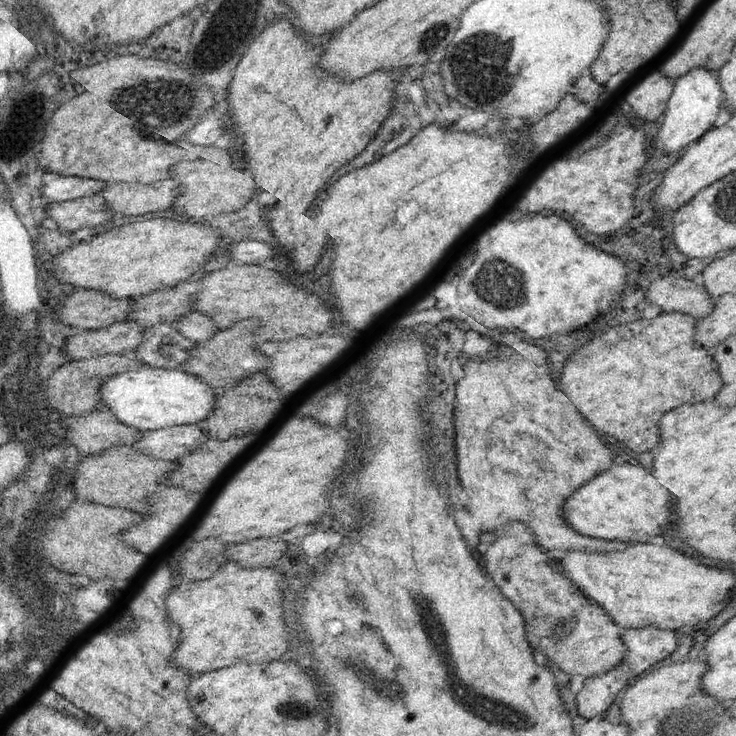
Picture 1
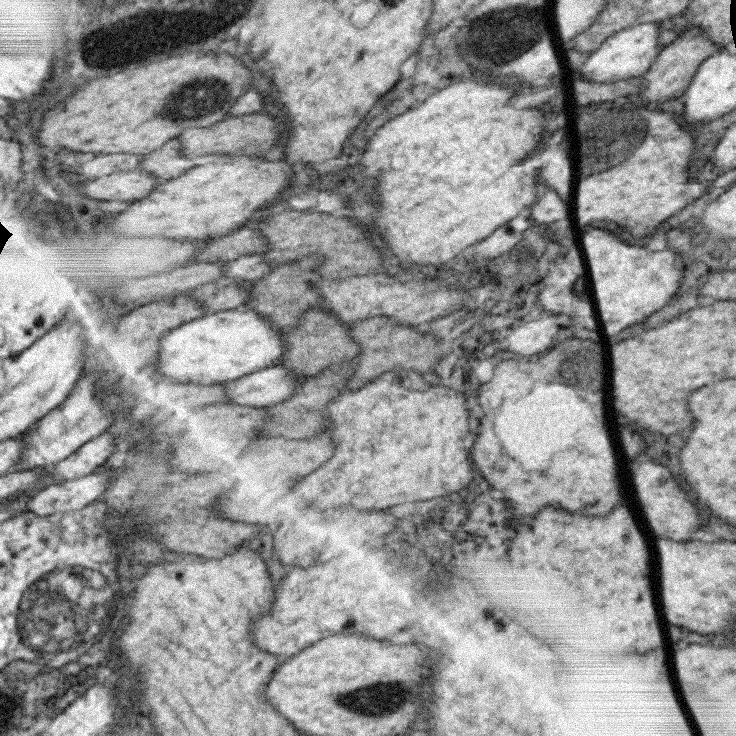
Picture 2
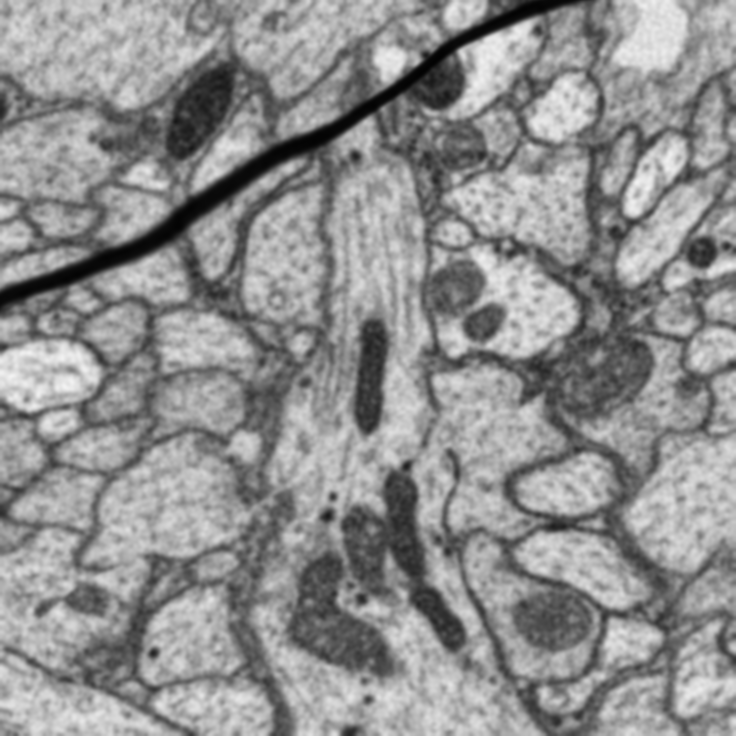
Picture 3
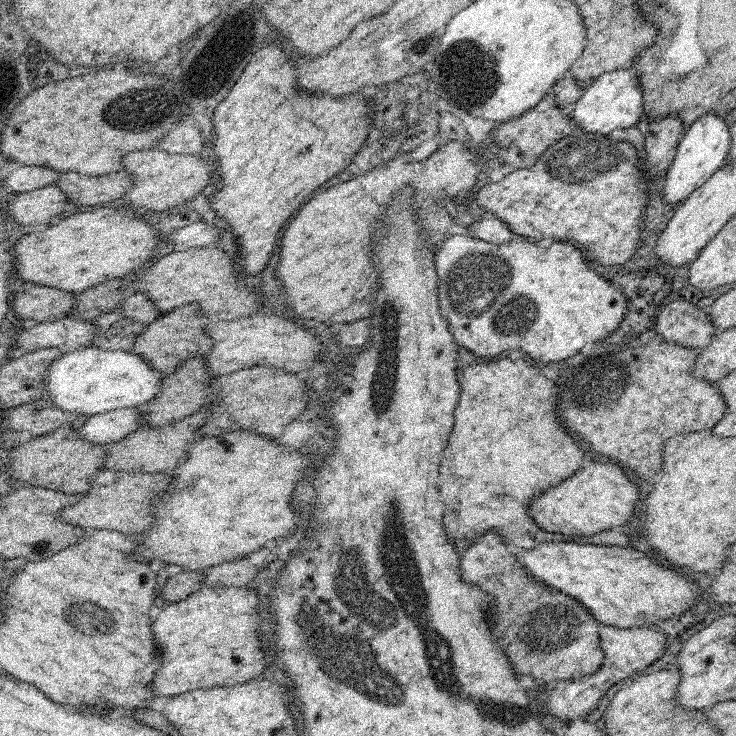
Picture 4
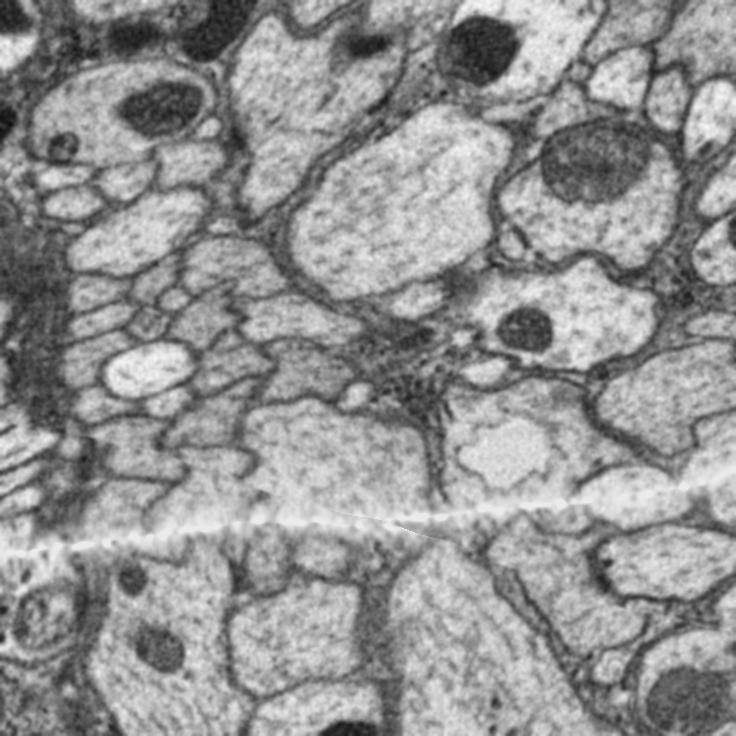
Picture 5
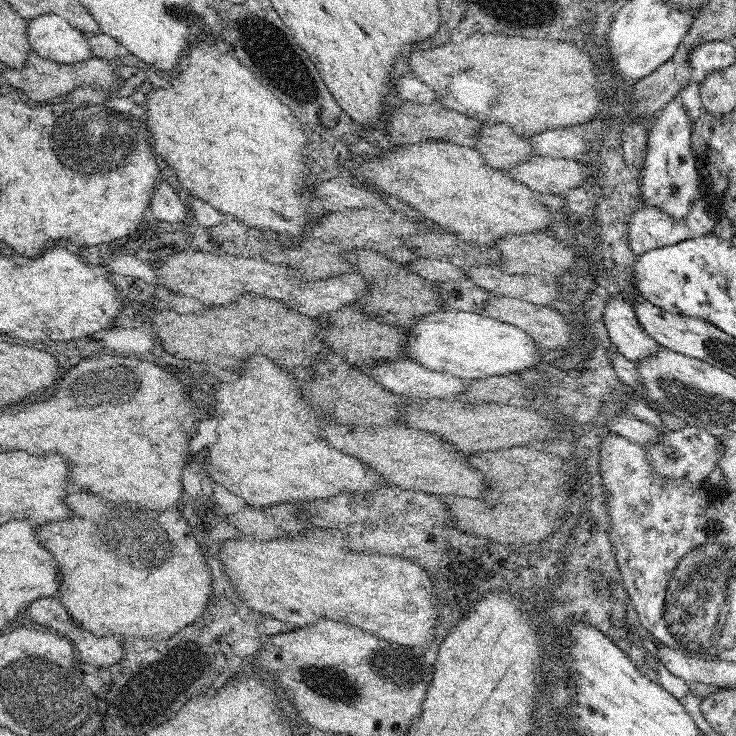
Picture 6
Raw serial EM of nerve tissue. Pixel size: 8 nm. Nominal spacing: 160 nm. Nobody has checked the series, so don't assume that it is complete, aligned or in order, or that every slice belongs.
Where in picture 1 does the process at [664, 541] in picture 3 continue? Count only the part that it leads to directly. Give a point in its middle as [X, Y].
[718, 466]

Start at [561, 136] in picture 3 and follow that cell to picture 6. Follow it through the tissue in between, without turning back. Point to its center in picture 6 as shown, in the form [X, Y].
[50, 37]

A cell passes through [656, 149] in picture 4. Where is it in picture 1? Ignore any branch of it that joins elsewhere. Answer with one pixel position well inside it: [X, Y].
[648, 92]

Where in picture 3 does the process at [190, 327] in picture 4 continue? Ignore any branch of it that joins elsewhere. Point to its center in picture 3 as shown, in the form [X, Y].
[117, 334]

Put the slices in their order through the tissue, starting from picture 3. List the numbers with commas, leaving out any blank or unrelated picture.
3, 4, 1, 5, 2, 6

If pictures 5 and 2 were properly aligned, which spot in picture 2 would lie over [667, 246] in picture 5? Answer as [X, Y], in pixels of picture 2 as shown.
[665, 216]

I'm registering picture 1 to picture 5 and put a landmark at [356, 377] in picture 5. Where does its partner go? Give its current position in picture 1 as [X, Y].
[375, 368]

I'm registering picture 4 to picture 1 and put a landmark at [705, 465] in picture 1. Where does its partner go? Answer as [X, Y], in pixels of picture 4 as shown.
[723, 479]

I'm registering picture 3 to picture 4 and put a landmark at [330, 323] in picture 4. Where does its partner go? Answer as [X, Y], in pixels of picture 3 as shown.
[309, 316]

